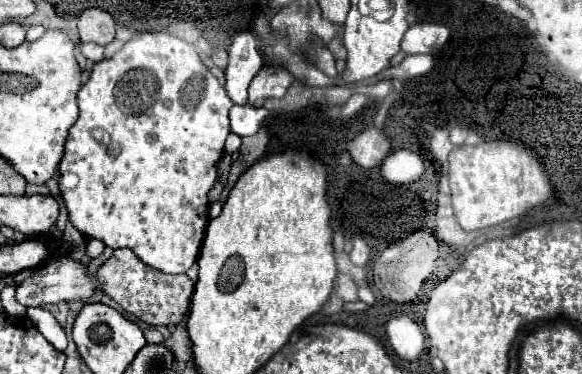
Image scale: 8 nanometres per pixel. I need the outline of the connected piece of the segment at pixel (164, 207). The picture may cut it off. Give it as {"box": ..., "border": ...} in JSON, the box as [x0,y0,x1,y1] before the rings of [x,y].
{"box":[60,33,234,273],"border":[[[136,33],[112,59],[104,59],[94,63],[94,69],[90,73],[90,79],[86,85],[80,87],[78,91],[78,121],[72,125],[68,131],[68,139],[64,145],[64,157],[60,161],[60,195],[64,199],[64,205],[68,209],[68,217],[74,223],[74,227],[92,239],[102,239],[108,247],[118,249],[118,247],[128,247],[136,253],[140,261],[144,261],[150,267],[156,267],[158,271],[164,273],[186,273],[198,259],[206,223],[208,223],[208,191],[214,185],[218,173],[216,173],[216,163],[220,161],[224,153],[224,141],[230,133],[230,123],[228,123],[228,111],[234,105],[232,99],[226,95],[224,85],[218,83],[218,79],[210,73],[210,69],[202,63],[194,47],[174,35],[168,33]]]}

